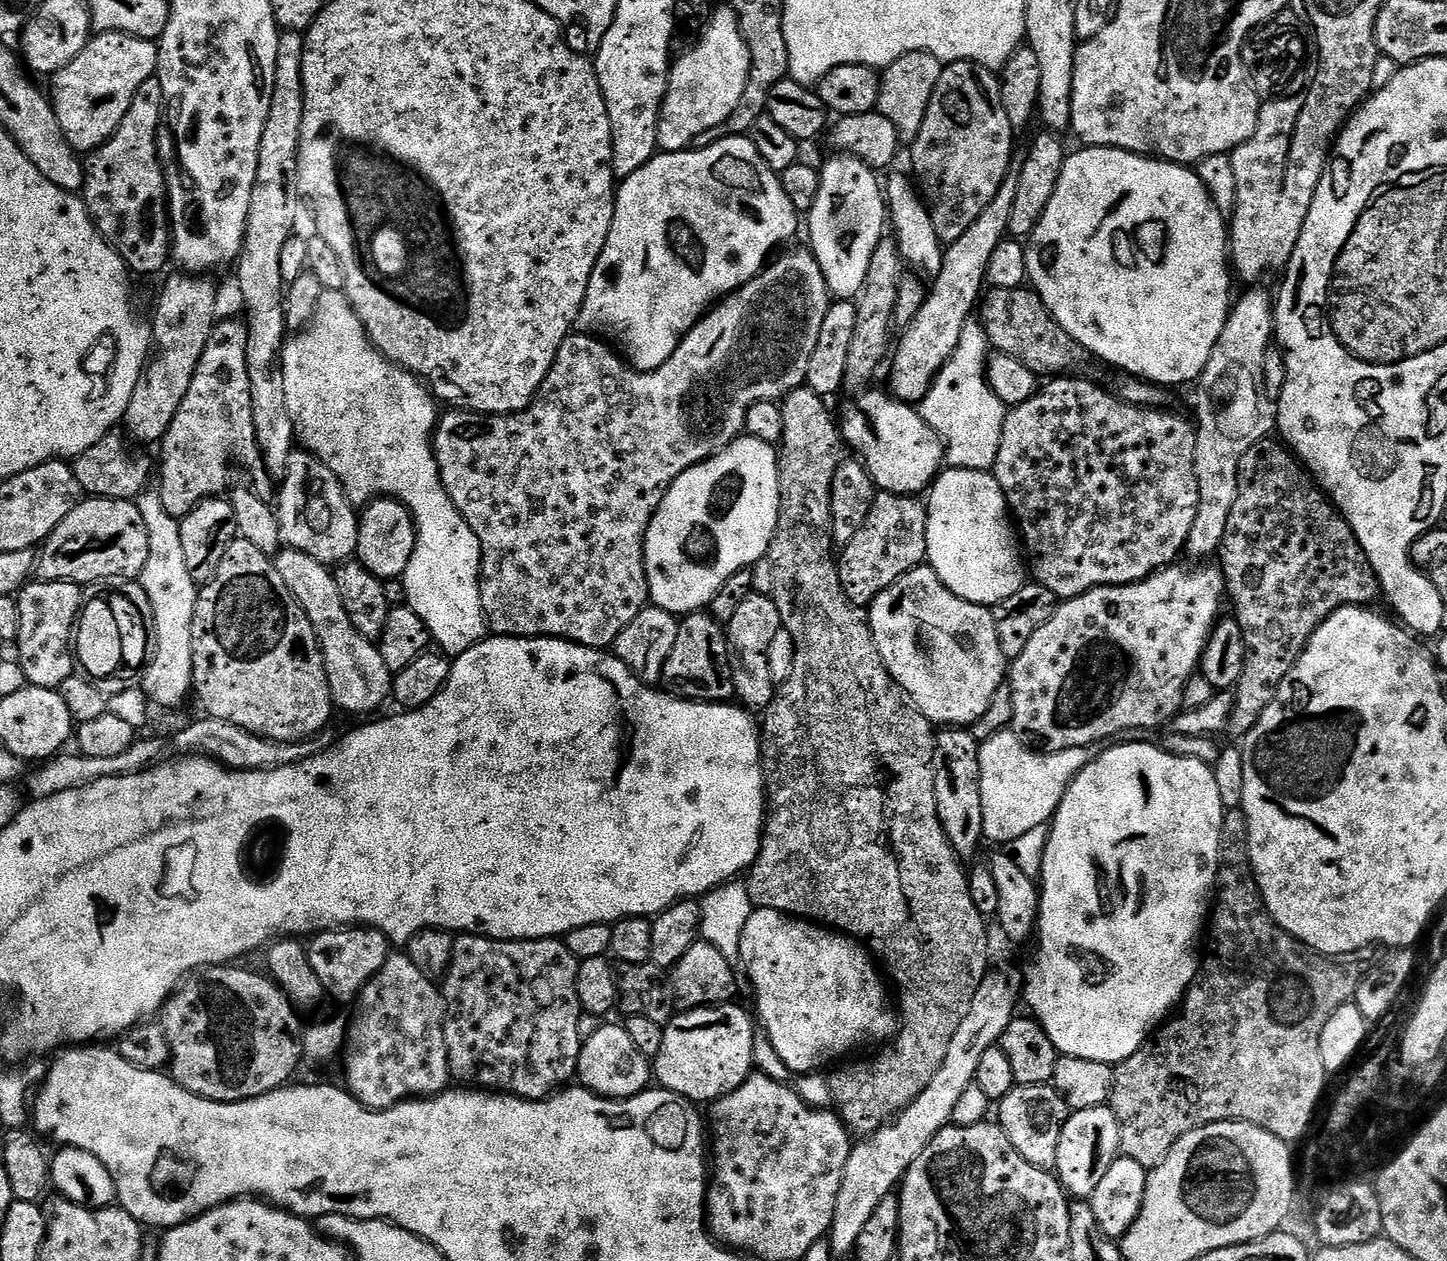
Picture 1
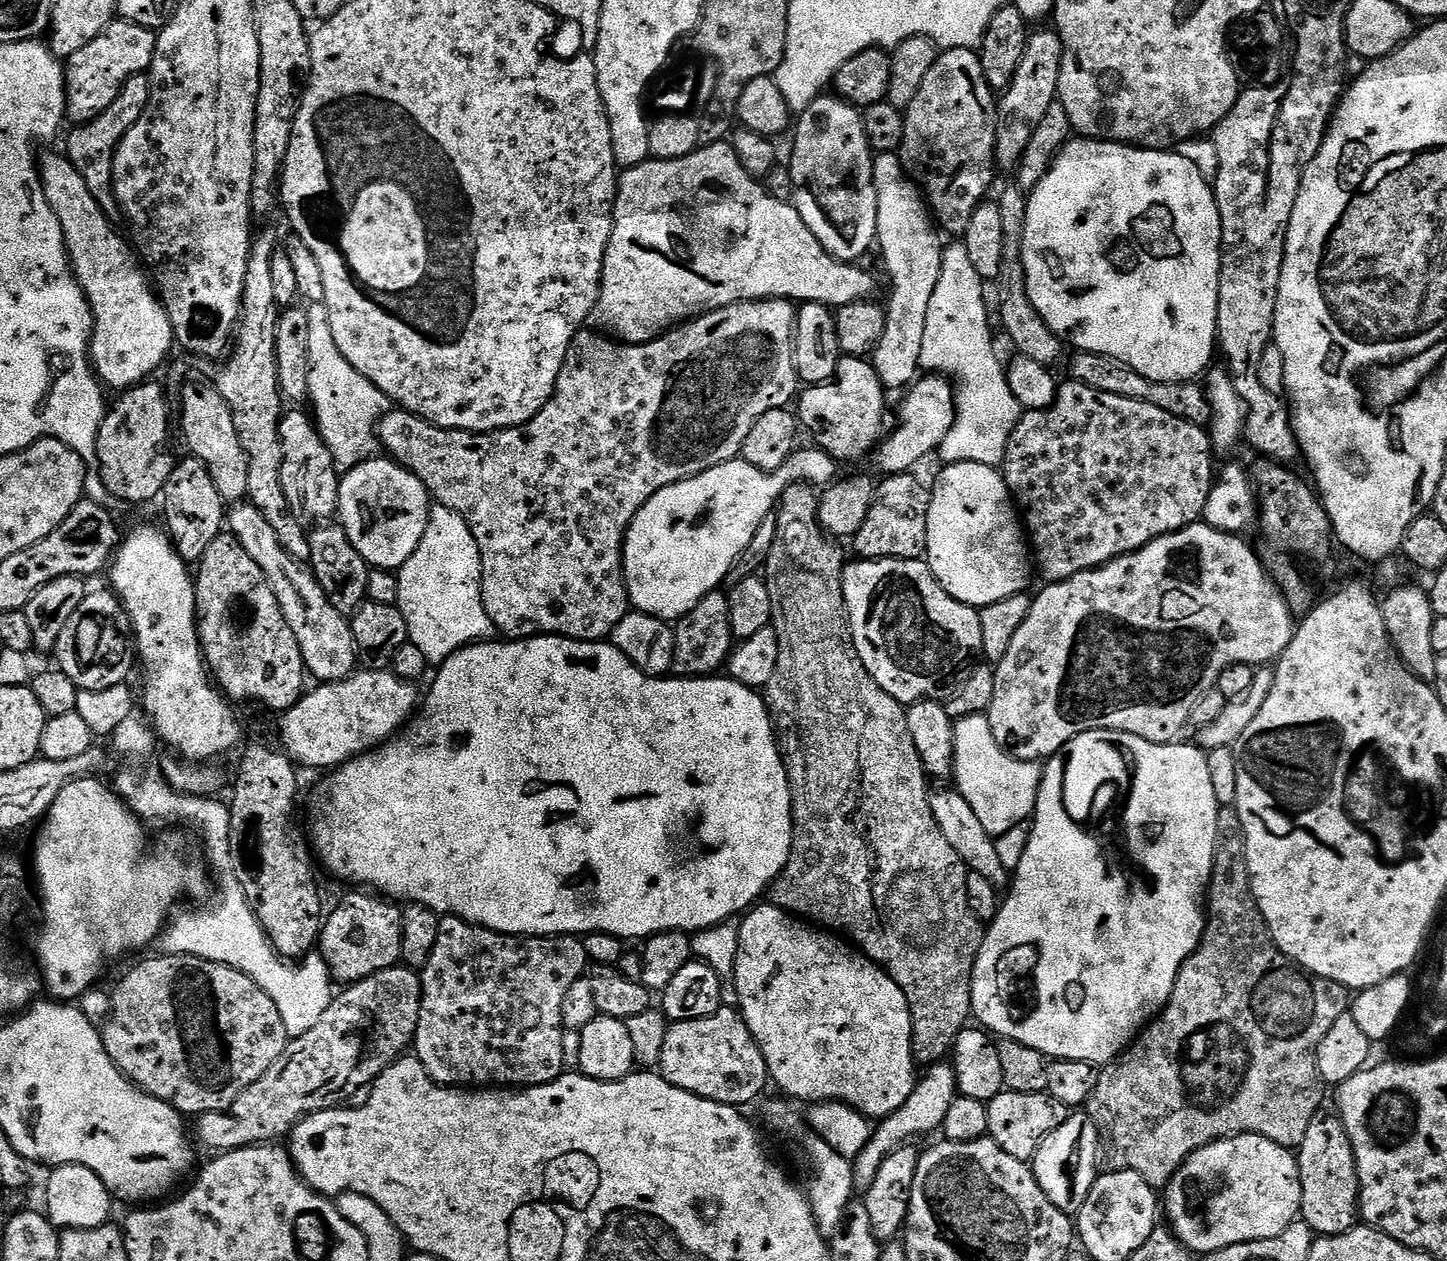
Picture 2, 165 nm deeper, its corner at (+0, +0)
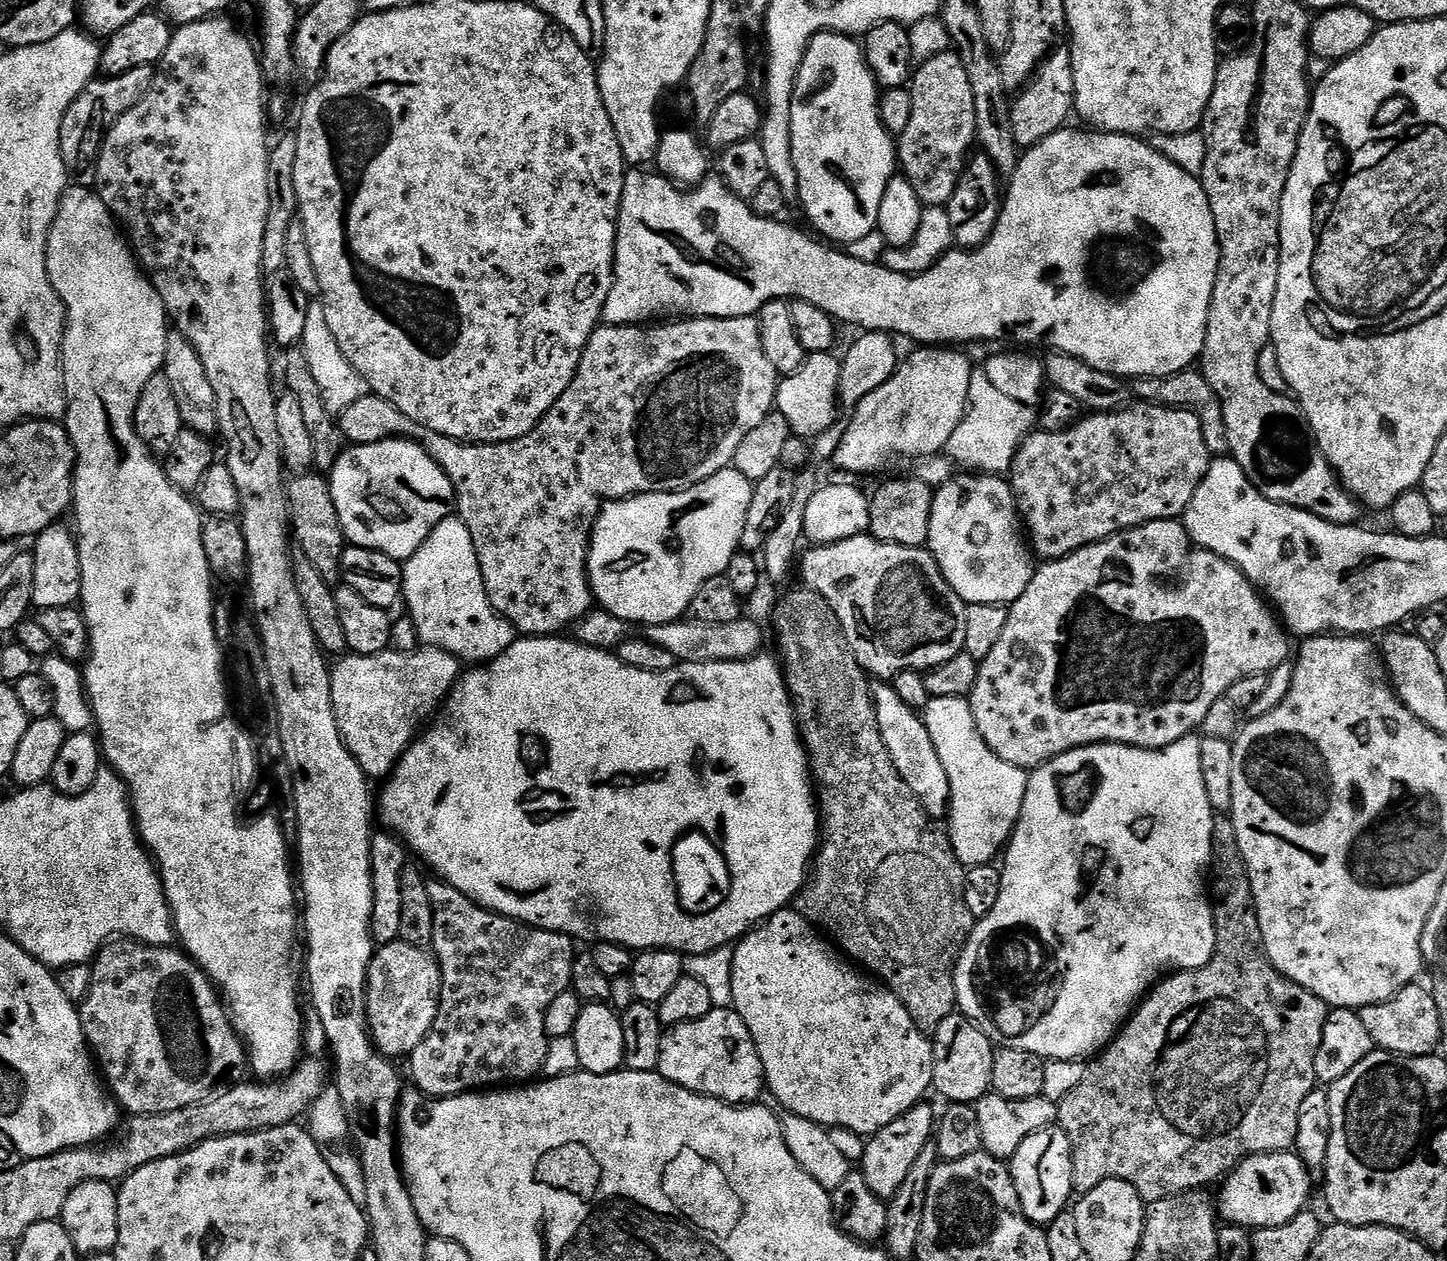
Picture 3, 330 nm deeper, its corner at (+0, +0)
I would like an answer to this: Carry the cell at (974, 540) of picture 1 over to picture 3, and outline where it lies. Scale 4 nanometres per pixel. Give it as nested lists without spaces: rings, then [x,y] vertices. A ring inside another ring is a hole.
[[[957,474],[952,477],[950,482],[946,482],[940,488],[935,489],[932,498],[932,513],[930,514],[930,534],[926,545],[932,557],[938,562],[938,566],[942,570],[942,574],[946,578],[946,582],[950,582],[950,586],[963,598],[965,604],[1002,604],[1010,606],[1018,598],[1022,598],[1022,594],[1026,590],[1026,586],[1030,586],[1032,576],[1036,573],[1037,565],[1032,564],[1034,561],[1034,553],[1030,547],[1029,541],[1026,539],[1025,529],[1022,527],[1020,512],[1016,508],[1016,495],[1012,493],[1012,485],[1007,479],[1001,478],[996,474]]]

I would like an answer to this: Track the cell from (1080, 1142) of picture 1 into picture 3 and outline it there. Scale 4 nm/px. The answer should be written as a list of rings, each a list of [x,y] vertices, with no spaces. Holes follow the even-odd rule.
[[[1059,1126],[1043,1128],[1038,1134],[1030,1134],[1010,1161],[1014,1186],[1028,1220],[1047,1226],[1069,1207],[1074,1196],[1072,1187],[1072,1147],[1070,1138]],[[1072,1196],[1072,1197],[1071,1197]],[[1068,1199],[1069,1204],[1068,1204]]]

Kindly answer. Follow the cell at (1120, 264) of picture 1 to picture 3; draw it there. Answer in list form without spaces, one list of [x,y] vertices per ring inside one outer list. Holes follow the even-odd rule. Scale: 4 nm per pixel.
[[[1068,131],[1050,134],[1050,138],[1038,142],[1021,155],[1020,164],[1010,177],[1009,184],[1012,185],[1009,188],[1007,185],[994,234],[990,234],[981,248],[947,252],[936,261],[934,267],[917,271],[917,276],[907,276],[904,273],[907,271],[880,262],[858,262],[858,258],[848,255],[847,251],[829,246],[819,239],[811,240],[806,233],[783,224],[783,219],[756,216],[751,203],[736,195],[723,179],[709,178],[691,190],[681,190],[662,175],[647,176],[644,170],[629,171],[624,178],[620,217],[616,223],[616,275],[612,277],[612,289],[604,307],[603,323],[614,328],[644,326],[649,322],[679,317],[681,313],[692,318],[729,320],[739,316],[756,316],[760,307],[771,300],[795,298],[826,310],[826,314],[830,314],[841,325],[857,324],[860,327],[858,329],[865,333],[885,332],[897,337],[909,336],[917,340],[915,343],[920,346],[964,346],[962,344],[972,344],[975,340],[1004,340],[1007,336],[1013,336],[1020,343],[1017,345],[1045,344],[1045,349],[1065,352],[1098,370],[1121,378],[1165,376],[1191,369],[1195,365],[1192,363],[1195,360],[1197,363],[1204,351],[1210,302],[1220,269],[1220,243],[1206,190],[1197,177],[1182,170],[1182,166],[1174,166],[1170,158],[1154,150],[1151,143],[1143,139],[1117,136],[1114,132]]]

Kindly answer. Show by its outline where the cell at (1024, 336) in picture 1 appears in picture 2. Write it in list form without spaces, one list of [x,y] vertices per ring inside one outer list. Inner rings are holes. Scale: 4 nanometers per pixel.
[[[1080,352],[1072,360],[1071,379],[1082,382],[1094,390],[1102,390],[1106,394],[1118,394],[1122,398],[1134,398],[1138,402],[1150,402],[1150,406],[1158,406],[1158,410],[1166,410],[1166,414],[1174,414],[1174,418],[1189,420],[1201,426],[1212,423],[1212,407],[1208,401],[1208,393],[1199,383],[1189,382],[1154,382],[1142,374],[1138,374],[1130,366],[1118,362],[1109,356]]]

